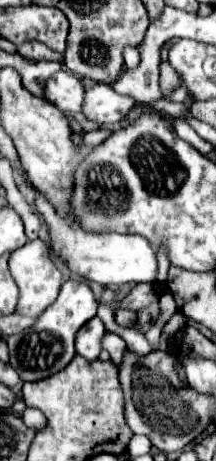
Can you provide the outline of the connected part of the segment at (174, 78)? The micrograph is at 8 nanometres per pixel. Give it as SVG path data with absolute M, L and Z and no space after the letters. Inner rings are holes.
M162 61L162 65L160 65L160 87L162 87L164 95L168 95L174 87L178 87L178 73L174 73L174 69L170 69L168 61Z

